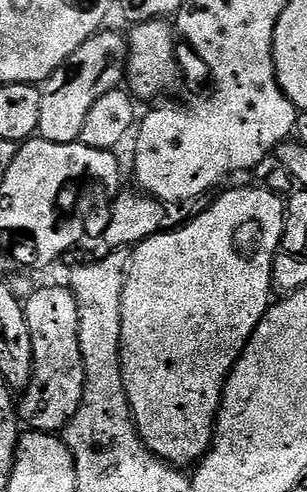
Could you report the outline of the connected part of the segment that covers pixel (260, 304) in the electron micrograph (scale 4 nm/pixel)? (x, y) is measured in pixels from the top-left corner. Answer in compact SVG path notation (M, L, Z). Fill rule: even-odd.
M234 188L226 192L211 208L206 208L195 220L187 222L183 228L158 232L142 240L133 249L130 267L126 270L126 285L122 295L122 377L126 393L130 399L130 409L134 415L134 424L138 427L142 440L155 454L175 466L193 465L205 456L214 440L214 425L218 423L218 411L222 405L222 395L226 389L226 380L230 377L242 351L248 346L256 326L264 318L272 303L272 266L274 258L282 247L282 235L285 232L286 207L283 197L266 188Z

